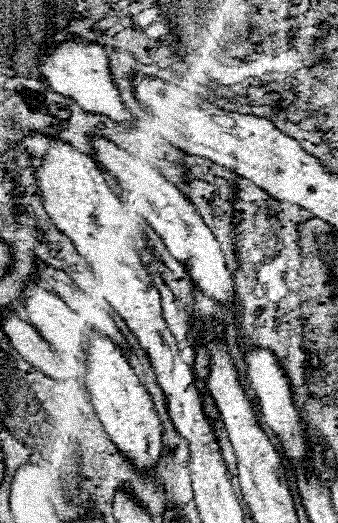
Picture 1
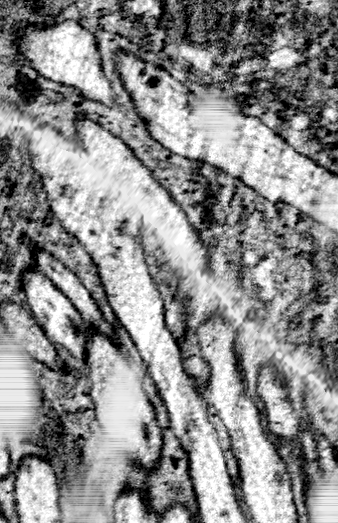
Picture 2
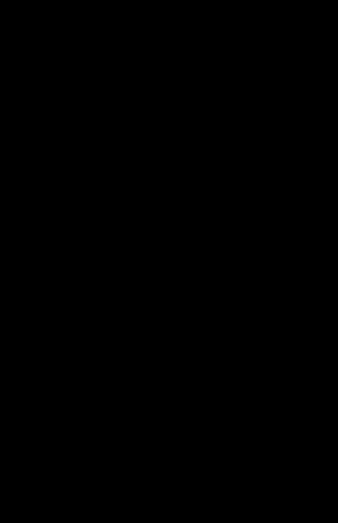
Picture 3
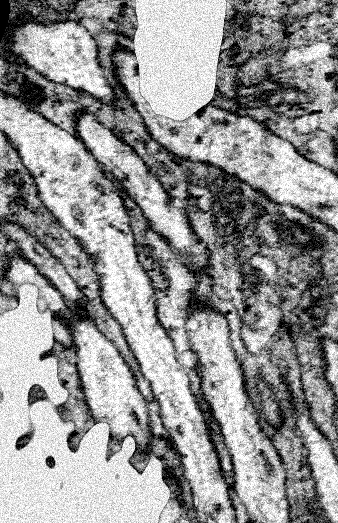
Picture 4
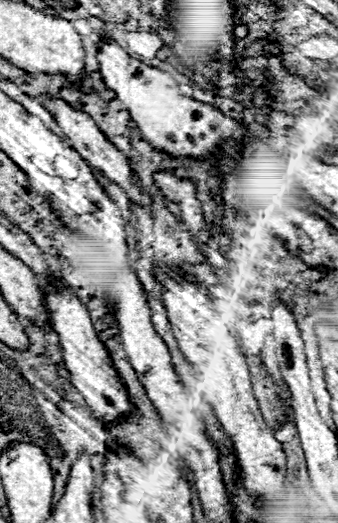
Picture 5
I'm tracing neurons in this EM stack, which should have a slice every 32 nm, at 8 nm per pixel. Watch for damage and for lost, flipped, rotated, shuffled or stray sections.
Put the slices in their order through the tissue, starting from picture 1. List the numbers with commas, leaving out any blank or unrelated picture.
1, 2, 4, 5

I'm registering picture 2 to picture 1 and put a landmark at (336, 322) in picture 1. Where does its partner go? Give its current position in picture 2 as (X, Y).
(328, 323)

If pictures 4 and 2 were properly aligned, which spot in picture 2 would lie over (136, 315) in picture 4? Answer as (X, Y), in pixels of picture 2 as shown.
(142, 320)

